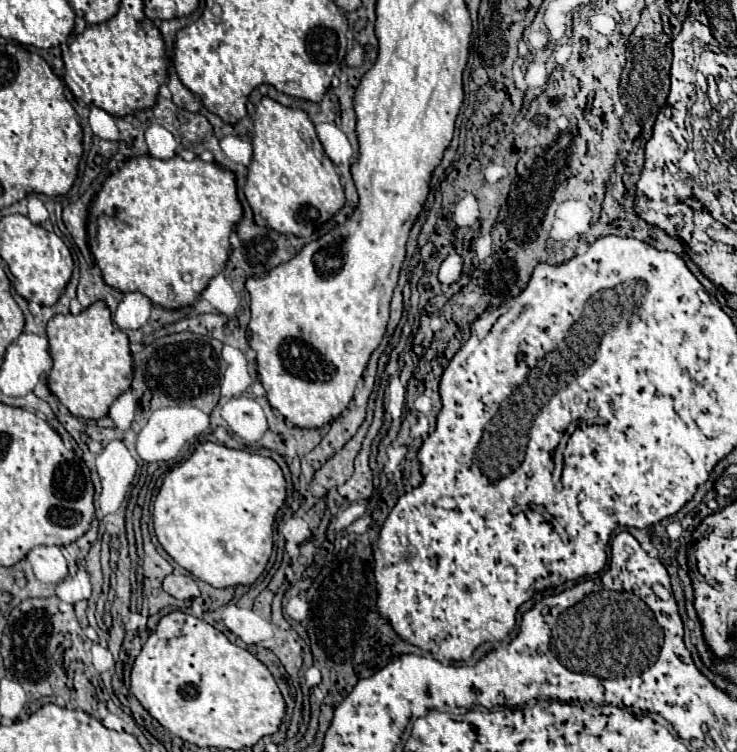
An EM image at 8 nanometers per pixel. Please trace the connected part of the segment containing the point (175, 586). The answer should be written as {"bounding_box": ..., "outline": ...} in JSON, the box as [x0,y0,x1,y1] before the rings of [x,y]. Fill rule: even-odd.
{"bounding_box":[162,574,200,600],"outline":[[[168,574],[168,576],[164,578],[162,588],[164,588],[170,596],[174,596],[174,598],[178,598],[178,600],[186,600],[186,598],[196,598],[196,596],[200,596],[200,590],[198,590],[196,582],[194,582],[190,576],[184,576],[184,574]]]}

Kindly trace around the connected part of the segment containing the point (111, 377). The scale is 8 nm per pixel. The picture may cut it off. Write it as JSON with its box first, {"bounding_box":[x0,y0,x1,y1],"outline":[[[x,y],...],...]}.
{"bounding_box":[46,302,132,420],"outline":[[[104,302],[92,304],[80,314],[56,314],[46,328],[54,366],[48,388],[70,410],[70,414],[98,420],[108,414],[108,406],[132,384],[132,354],[128,336],[112,324]]]}

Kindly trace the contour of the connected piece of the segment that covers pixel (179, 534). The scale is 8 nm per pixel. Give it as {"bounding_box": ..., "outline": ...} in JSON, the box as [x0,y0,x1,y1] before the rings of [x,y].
{"bounding_box":[154,442,286,588],"outline":[[[202,442],[192,456],[172,468],[154,502],[154,534],[162,548],[190,574],[214,588],[250,586],[264,572],[272,554],[276,512],[286,500],[286,480],[280,466],[260,454],[232,450],[214,442]]]}

